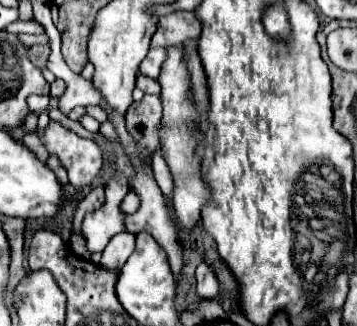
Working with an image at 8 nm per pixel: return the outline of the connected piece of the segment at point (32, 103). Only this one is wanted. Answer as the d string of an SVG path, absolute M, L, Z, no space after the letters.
M37 95L27 97L27 107L29 107L33 113L41 113L41 111L45 111L47 105L49 105L49 97L37 97Z

